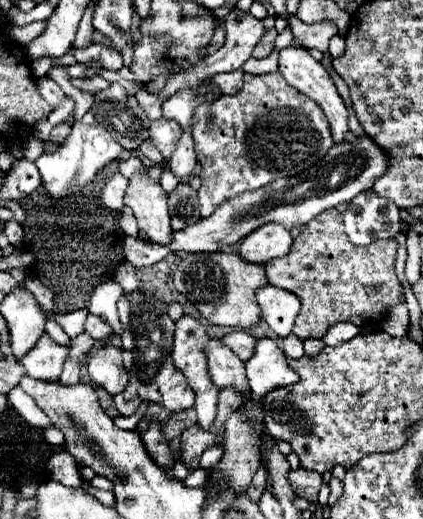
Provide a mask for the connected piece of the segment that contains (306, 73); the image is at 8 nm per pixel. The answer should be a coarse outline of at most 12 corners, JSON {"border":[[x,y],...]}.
{"border":[[306,48],[280,50],[278,72],[322,108],[334,142],[348,112],[332,78]]}

